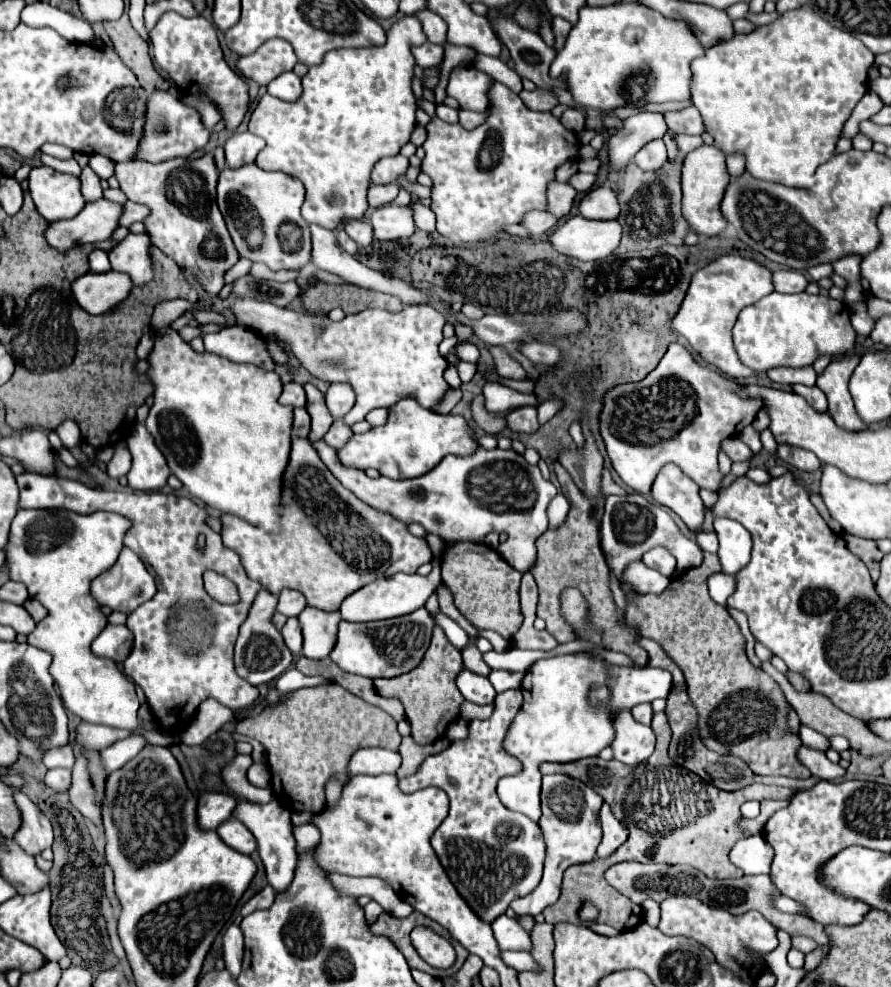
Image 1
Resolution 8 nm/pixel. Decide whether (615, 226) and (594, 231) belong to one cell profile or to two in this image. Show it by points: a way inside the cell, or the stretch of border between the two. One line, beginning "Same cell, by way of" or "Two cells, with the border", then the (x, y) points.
Same cell, by way of (605, 229)

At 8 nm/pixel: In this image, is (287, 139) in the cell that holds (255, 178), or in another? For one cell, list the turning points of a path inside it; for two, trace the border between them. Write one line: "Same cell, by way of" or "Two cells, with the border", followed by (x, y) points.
Two cells, with the border (255, 163), (265, 171), (283, 172), (301, 180), (306, 189), (306, 201), (302, 206), (302, 216), (309, 223)

